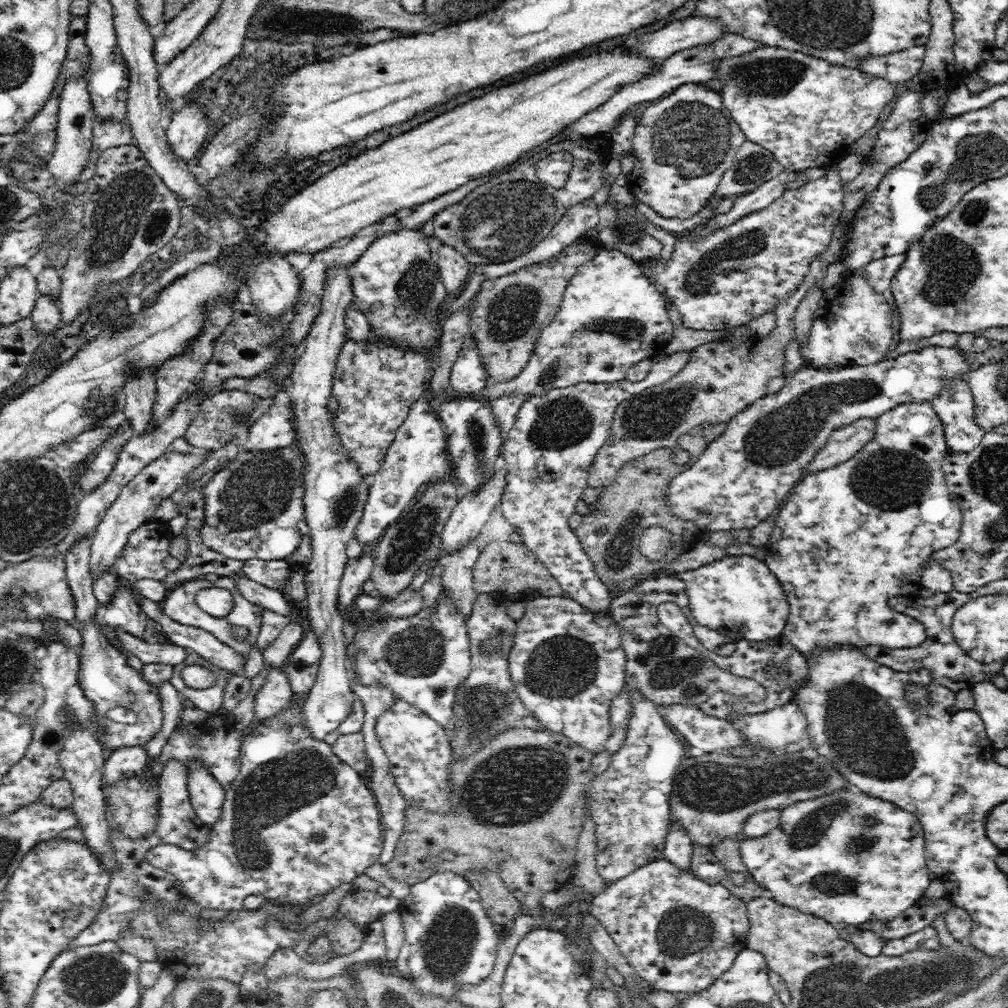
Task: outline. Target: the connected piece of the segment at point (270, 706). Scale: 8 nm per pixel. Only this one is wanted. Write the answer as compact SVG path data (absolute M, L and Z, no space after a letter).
M272 668L267 672L264 684L256 691L254 724L264 723L264 720L273 718L278 712L290 708L294 704L294 691L290 687L288 675L283 668Z

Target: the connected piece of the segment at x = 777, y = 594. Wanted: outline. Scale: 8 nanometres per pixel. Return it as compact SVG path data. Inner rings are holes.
M726 554L717 561L700 565L695 569L688 568L677 576L685 583L689 607L694 619L699 624L716 630L733 641L740 639L770 640L782 634L788 616L790 616L790 605L786 601L786 593L784 593L782 585L778 583L777 576L762 559L749 555Z

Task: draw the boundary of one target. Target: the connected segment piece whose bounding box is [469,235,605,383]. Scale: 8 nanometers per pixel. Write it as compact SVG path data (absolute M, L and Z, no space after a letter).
M584 235L580 240L582 244L572 244L551 261L541 265L531 264L510 274L486 279L481 284L473 297L475 303L469 312L469 323L477 351L491 381L510 381L522 372L542 329L554 320L570 279L582 264L605 249L598 239L588 241Z

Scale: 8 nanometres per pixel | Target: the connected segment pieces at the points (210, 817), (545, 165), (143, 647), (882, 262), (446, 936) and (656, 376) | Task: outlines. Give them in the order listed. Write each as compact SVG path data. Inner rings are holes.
M192 761L187 766L187 789L196 816L208 824L218 822L226 788L204 769L200 761Z
M568 151L552 153L539 159L536 177L539 183L551 190L558 190L567 185L573 166L573 155Z
M116 629L116 637L121 640L126 653L138 657L143 664L156 663L174 667L184 662L189 655L189 650L177 646L176 643L150 644L144 638L134 637L124 629Z
M906 253L883 256L881 259L872 260L866 266L862 266L860 271L866 275L866 280L874 287L874 291L882 294L891 286L892 278L904 260L906 260Z
M449 871L435 873L426 880L413 884L410 894L400 903L405 941L393 969L398 975L410 979L422 995L434 993L450 1001L456 1001L453 994L458 985L481 983L492 972L501 934L482 906L479 892L466 878Z
M680 351L667 356L663 355L658 362L653 363L651 371L644 380L632 383L623 379L618 381L618 387L631 396L644 391L646 388L661 386L671 376L676 376L684 368L684 364L690 360L691 351Z

